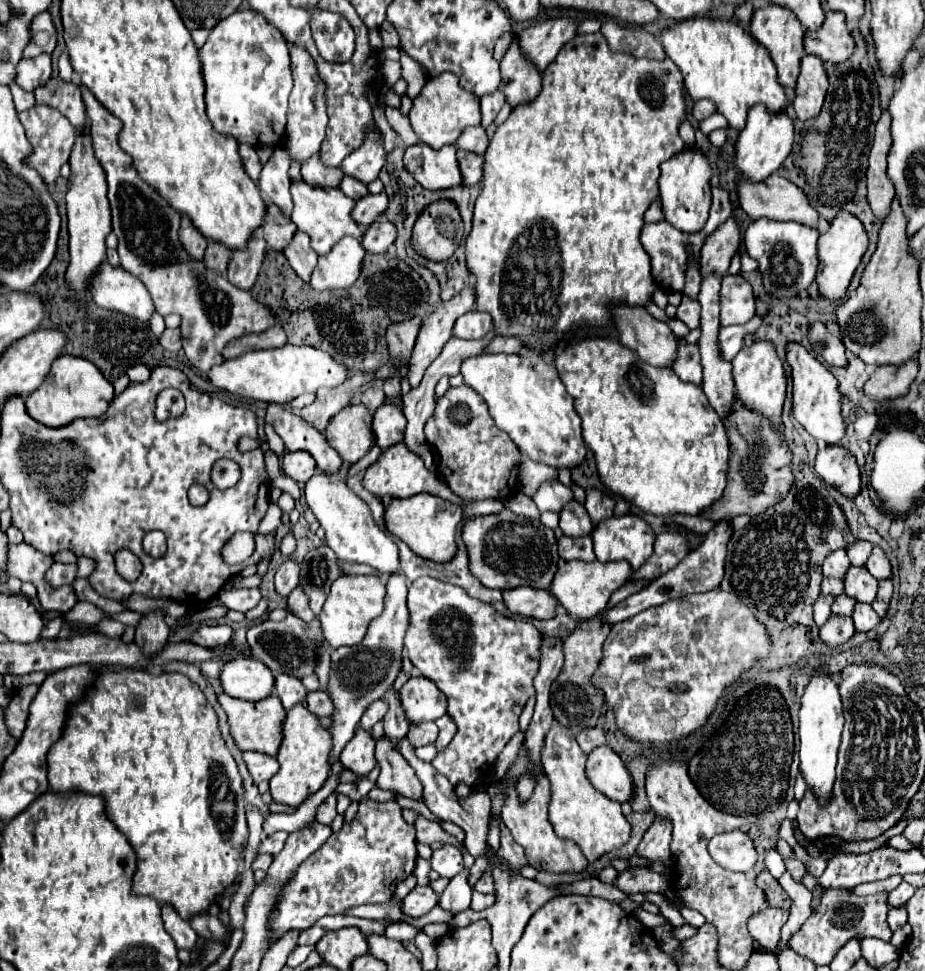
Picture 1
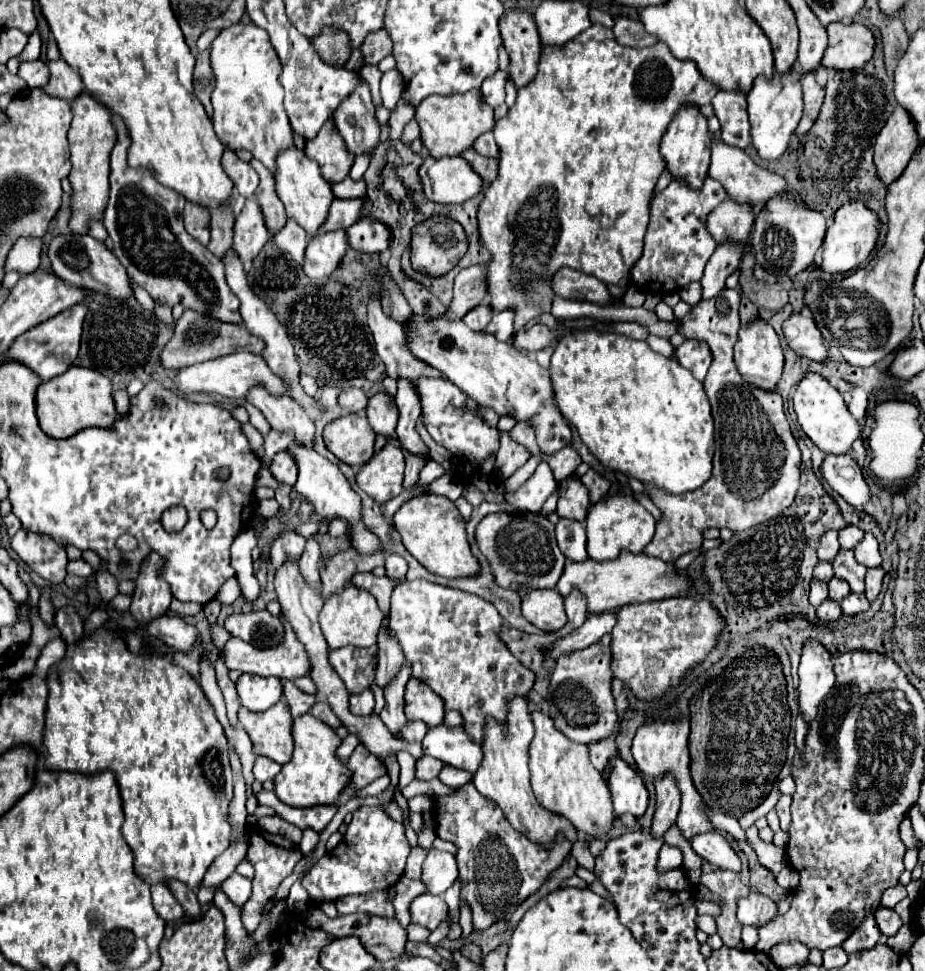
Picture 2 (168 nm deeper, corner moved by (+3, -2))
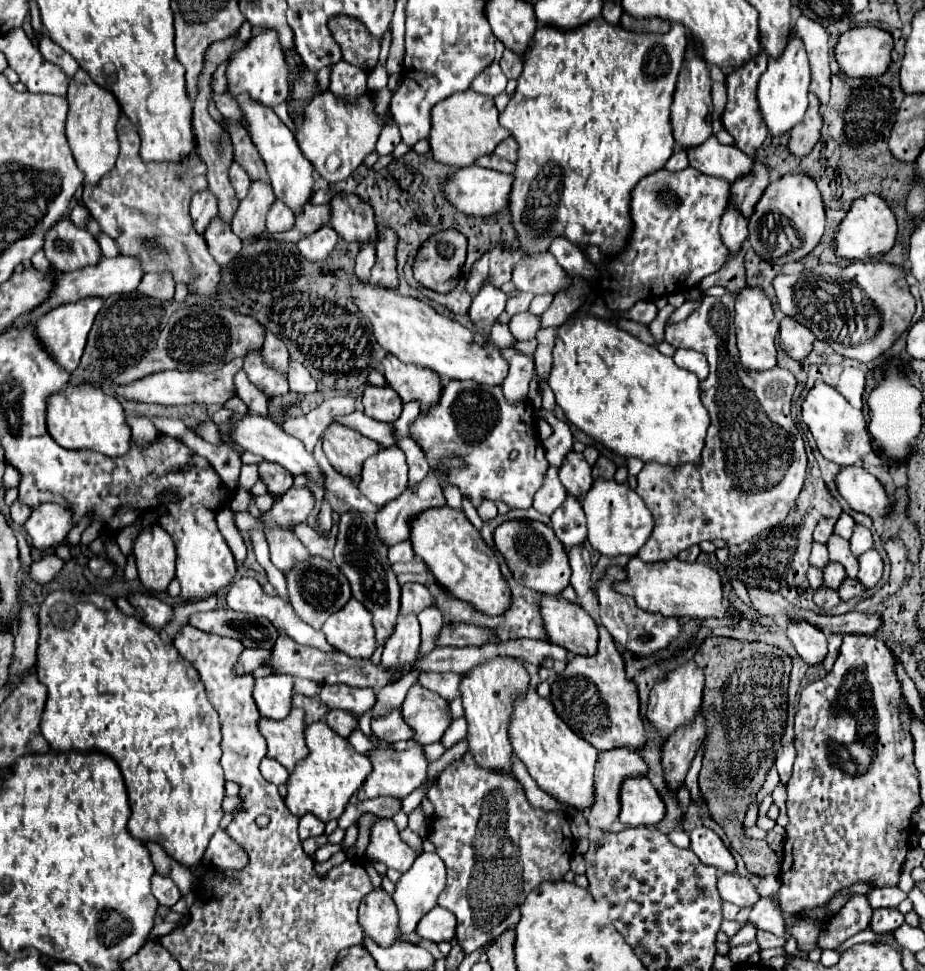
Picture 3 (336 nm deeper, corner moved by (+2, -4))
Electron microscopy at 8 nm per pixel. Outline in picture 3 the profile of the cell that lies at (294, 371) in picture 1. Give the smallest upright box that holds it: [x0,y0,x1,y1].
[116,358,242,406]

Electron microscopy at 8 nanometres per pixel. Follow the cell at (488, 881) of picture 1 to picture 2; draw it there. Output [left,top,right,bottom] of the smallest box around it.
[433,782,571,932]

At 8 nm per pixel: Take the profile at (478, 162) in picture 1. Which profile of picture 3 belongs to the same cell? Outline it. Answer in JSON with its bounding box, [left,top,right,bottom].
[476,154,514,174]

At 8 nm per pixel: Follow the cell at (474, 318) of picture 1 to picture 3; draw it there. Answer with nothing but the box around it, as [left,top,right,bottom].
[468,282,506,332]

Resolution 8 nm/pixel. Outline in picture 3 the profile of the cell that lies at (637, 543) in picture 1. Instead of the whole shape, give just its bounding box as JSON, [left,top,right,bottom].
[582,478,652,556]

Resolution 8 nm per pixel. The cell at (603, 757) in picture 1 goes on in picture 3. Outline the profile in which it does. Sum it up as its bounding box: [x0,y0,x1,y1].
[620,778,666,826]

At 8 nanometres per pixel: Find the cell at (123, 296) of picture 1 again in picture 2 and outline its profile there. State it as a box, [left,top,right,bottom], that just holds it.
[49,234,133,300]

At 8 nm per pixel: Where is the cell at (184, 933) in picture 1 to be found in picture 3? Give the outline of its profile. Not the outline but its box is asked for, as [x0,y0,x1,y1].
[152,872,180,906]

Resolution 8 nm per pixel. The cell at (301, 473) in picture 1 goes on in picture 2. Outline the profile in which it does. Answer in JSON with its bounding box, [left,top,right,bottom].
[271,450,297,486]

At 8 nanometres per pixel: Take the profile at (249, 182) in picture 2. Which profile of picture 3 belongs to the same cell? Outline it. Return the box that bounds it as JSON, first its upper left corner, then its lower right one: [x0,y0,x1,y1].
[230,162,250,200]

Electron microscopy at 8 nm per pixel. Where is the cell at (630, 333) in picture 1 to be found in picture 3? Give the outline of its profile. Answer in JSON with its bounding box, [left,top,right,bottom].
[512,252,572,294]

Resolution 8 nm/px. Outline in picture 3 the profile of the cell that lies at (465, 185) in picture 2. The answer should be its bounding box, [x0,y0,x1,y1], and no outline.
[444,166,514,218]

